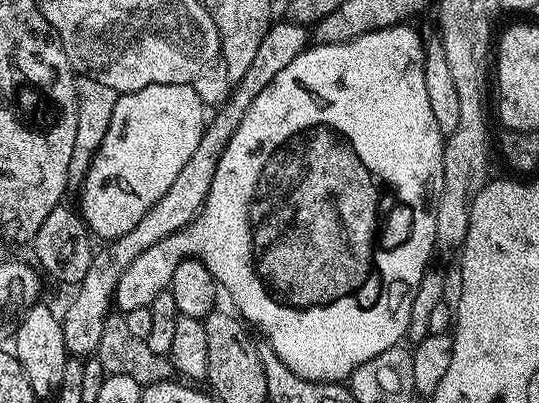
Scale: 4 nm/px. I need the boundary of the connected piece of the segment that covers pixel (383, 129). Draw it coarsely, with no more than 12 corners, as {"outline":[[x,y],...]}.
{"outline":[[410,24],[296,56],[188,232],[304,380],[406,338],[444,135]]}

